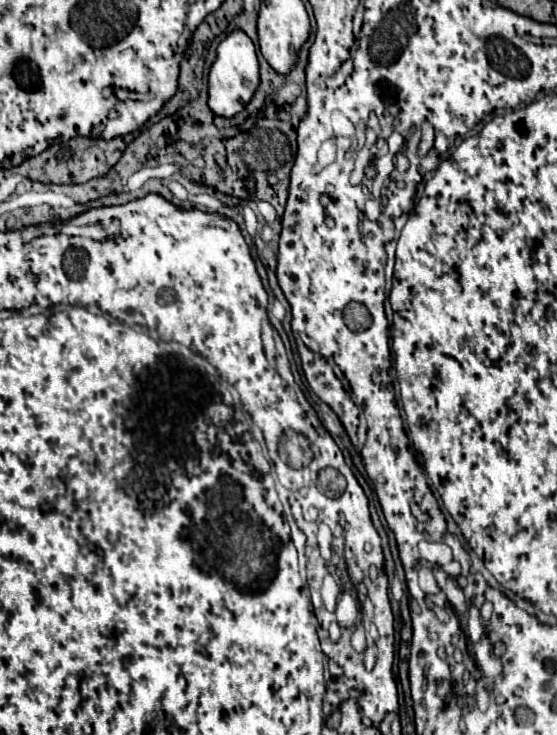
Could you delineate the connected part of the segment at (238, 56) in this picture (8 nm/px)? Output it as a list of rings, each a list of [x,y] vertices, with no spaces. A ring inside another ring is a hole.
[[[236,29],[218,45],[216,61],[212,63],[210,77],[208,77],[208,105],[216,115],[234,117],[252,99],[258,83],[260,83],[260,75],[258,75],[258,59],[256,59],[254,43],[244,31]]]

